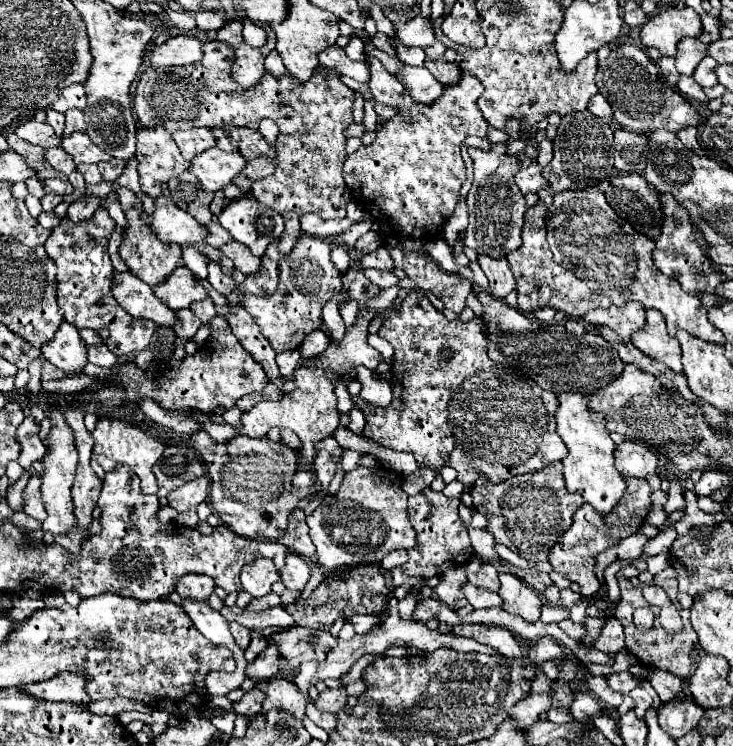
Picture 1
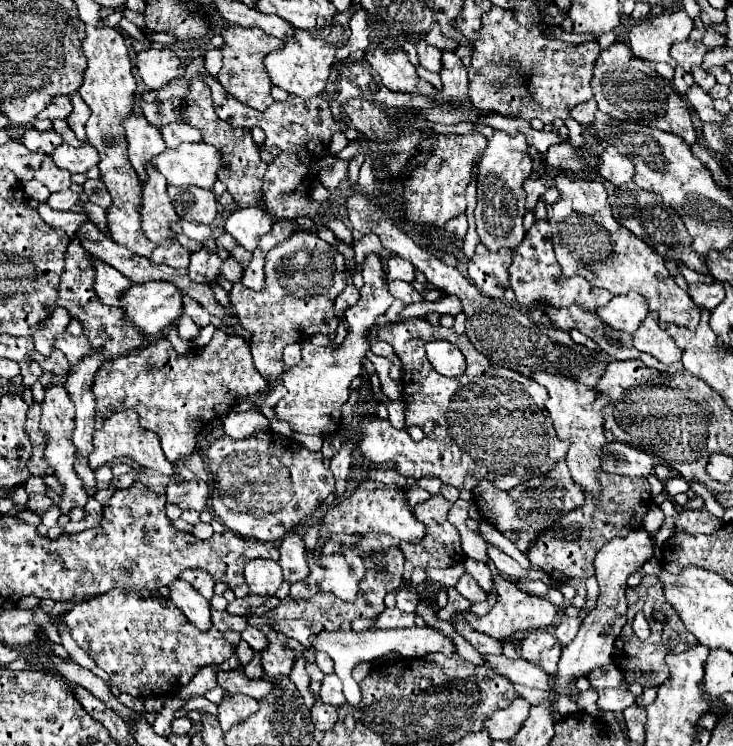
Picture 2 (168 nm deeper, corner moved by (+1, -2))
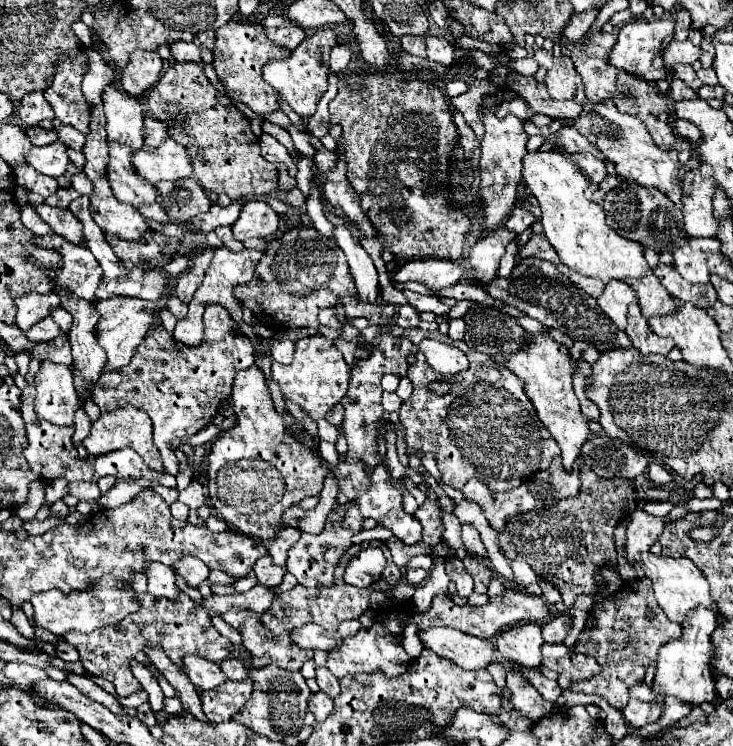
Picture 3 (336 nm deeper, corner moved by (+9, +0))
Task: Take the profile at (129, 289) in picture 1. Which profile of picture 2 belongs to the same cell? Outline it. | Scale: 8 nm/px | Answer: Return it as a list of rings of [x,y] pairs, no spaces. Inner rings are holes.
[[[92,257],[90,265],[96,271],[94,291],[96,291],[98,299],[104,305],[120,305],[120,293],[132,285],[130,279],[126,279],[122,273],[114,271],[114,267],[110,267],[108,263],[102,263],[100,259]]]

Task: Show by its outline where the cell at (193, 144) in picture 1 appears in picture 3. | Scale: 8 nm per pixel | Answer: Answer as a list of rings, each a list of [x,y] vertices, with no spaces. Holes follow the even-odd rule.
[[[152,117],[144,118],[145,144],[150,147],[158,147],[166,137],[168,137],[170,127],[164,121],[158,121]]]

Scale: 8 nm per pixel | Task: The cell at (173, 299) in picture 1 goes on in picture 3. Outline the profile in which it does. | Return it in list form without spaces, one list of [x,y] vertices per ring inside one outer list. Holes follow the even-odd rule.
[[[114,295],[108,299],[100,299],[96,303],[96,309],[100,313],[100,321],[96,325],[96,335],[98,335],[98,343],[106,349],[108,353],[108,361],[106,361],[106,369],[120,369],[124,365],[130,363],[130,359],[134,357],[134,349],[140,345],[140,341],[146,337],[146,333],[150,331],[152,323],[154,323],[154,313],[156,313],[156,303],[154,301],[146,301],[140,297],[122,297],[122,295]]]

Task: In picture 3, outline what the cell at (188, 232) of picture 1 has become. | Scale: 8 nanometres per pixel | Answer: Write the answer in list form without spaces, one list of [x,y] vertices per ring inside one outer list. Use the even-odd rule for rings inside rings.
[[[110,145],[110,163],[108,163],[108,181],[114,197],[120,203],[128,203],[132,207],[140,207],[144,203],[158,201],[158,189],[140,177],[130,161],[132,149],[122,145]]]

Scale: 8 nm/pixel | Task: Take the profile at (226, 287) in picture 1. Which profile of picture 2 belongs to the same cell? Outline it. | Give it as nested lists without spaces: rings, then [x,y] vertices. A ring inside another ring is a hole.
[[[302,229],[294,231],[266,255],[266,285],[262,291],[252,291],[240,283],[232,287],[230,303],[236,307],[240,325],[252,333],[254,367],[262,377],[274,381],[284,373],[282,349],[298,343],[298,337],[334,333],[334,299],[344,287],[344,257],[316,233]]]

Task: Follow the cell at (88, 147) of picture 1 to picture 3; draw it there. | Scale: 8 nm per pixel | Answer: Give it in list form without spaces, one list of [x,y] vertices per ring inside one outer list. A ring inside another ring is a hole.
[[[54,141],[44,147],[32,147],[30,153],[26,155],[26,159],[42,175],[62,177],[66,173],[68,163],[70,163],[70,157],[66,151],[68,151],[68,147],[64,143]]]

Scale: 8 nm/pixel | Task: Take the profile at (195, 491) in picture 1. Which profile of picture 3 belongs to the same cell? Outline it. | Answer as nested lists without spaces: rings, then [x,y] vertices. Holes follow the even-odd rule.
[[[192,479],[192,481],[190,481],[190,485],[188,485],[186,489],[178,491],[178,501],[186,503],[190,509],[198,509],[200,505],[204,505],[204,503],[206,503],[204,487],[202,487],[196,479]]]

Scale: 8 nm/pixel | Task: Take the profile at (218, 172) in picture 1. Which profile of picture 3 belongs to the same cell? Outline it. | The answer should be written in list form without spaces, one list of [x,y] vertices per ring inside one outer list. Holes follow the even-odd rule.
[[[174,139],[162,141],[160,147],[148,147],[138,149],[138,153],[132,151],[134,169],[142,173],[148,181],[178,181],[192,175],[192,161],[188,155],[188,149]]]

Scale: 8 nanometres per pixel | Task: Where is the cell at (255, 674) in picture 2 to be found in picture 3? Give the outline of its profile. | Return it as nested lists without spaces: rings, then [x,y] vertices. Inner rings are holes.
[[[248,677],[244,681],[226,681],[218,689],[202,693],[202,707],[210,723],[224,723],[236,715],[252,695],[253,684]]]

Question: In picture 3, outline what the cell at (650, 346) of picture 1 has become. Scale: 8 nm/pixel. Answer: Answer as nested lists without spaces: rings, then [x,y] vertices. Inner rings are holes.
[[[630,305],[628,309],[628,327],[626,327],[626,335],[630,337],[632,345],[642,353],[658,353],[658,355],[668,355],[670,349],[674,347],[672,339],[662,339],[658,337],[650,325],[648,319],[642,315],[638,305]]]

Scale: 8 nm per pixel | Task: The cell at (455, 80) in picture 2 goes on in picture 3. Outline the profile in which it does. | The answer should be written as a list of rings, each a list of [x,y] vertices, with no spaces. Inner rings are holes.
[[[426,37],[426,51],[428,59],[444,65],[446,69],[456,61],[456,47],[450,45],[446,37]]]

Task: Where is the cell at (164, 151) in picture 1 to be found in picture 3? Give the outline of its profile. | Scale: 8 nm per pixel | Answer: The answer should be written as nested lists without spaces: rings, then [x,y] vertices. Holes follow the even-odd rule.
[[[108,85],[102,93],[108,141],[116,141],[130,149],[144,147],[144,115],[140,103],[124,91]]]

